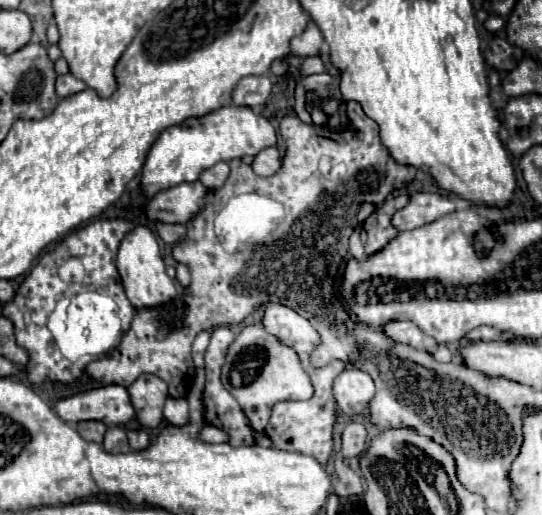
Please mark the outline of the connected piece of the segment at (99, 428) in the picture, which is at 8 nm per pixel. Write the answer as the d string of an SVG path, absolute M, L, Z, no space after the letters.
M84 421L84 423L78 423L76 429L86 441L102 443L104 441L104 433L106 433L108 427L104 423L100 423L100 421Z

